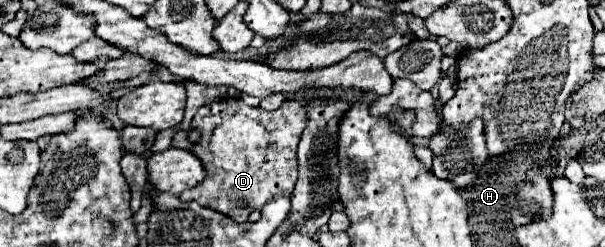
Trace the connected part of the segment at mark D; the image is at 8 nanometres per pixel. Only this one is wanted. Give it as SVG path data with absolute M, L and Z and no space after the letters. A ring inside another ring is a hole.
M214 100L198 108L192 120L192 130L200 132L200 142L192 144L188 132L180 130L172 138L172 146L194 152L206 168L204 182L182 192L182 200L196 200L198 204L218 210L236 222L246 222L252 210L262 210L268 200L292 192L298 178L296 146L302 128L306 126L306 110L298 100L284 100L282 106L272 112L256 108L256 114L250 106L234 110L228 108L228 100ZM258 124L262 124L266 134L250 132L250 128Z

